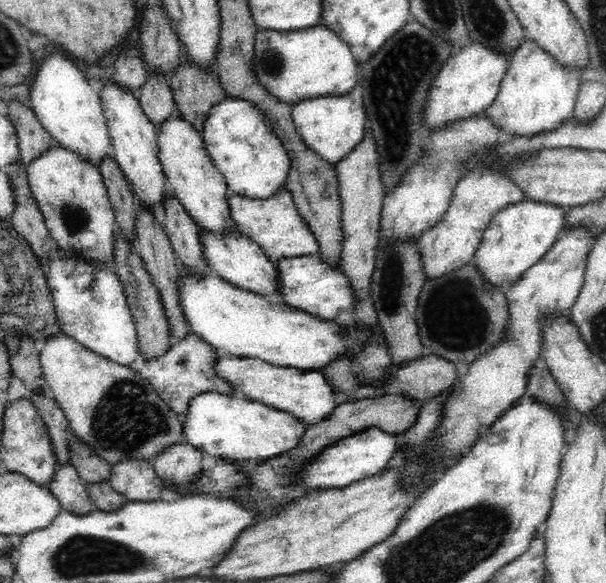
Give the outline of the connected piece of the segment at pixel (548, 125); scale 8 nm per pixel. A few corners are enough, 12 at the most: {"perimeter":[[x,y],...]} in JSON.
{"perimeter":[[534,41],[512,54],[484,112],[512,136],[558,130],[579,72]]}

